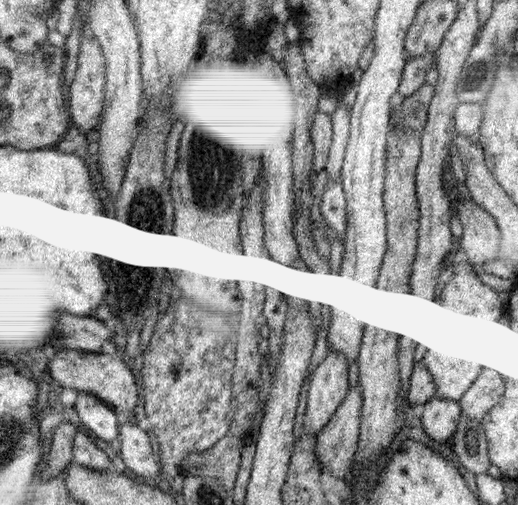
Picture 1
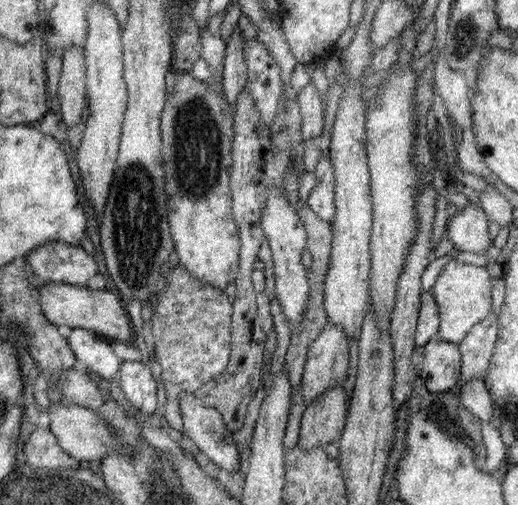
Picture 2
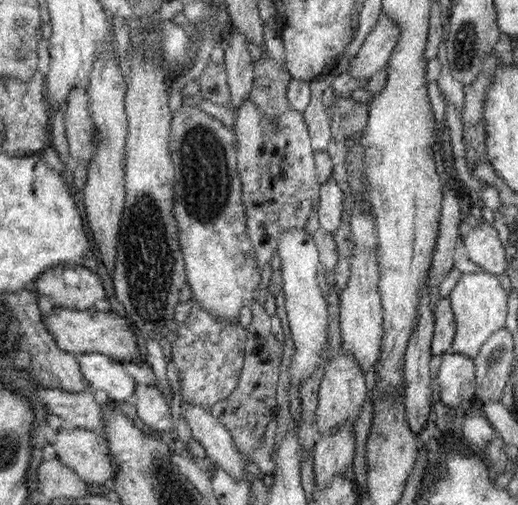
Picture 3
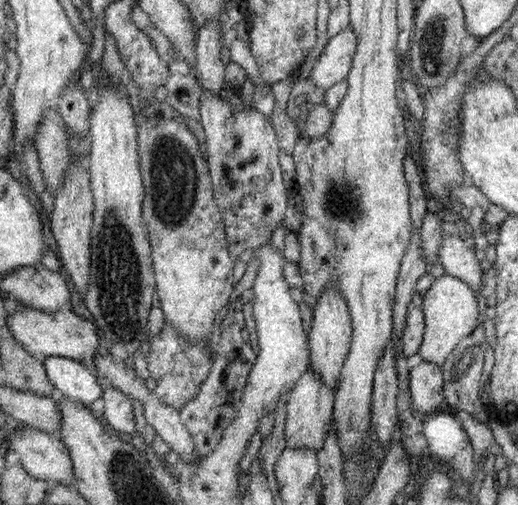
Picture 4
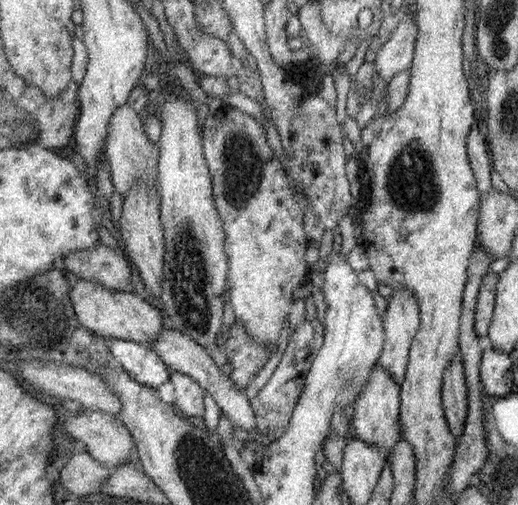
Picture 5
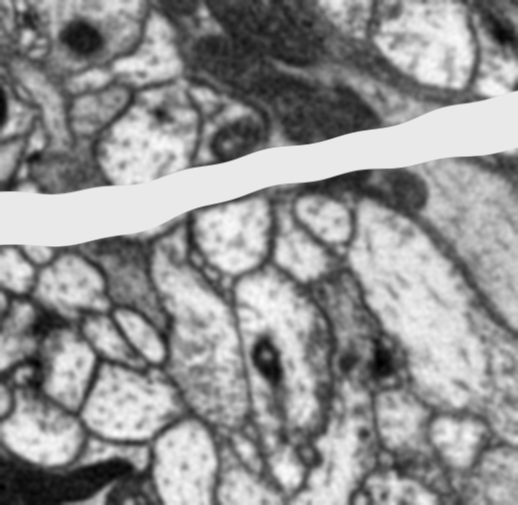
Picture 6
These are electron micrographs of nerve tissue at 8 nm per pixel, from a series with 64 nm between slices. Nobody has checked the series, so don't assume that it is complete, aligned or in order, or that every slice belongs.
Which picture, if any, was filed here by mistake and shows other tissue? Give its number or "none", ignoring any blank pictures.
6

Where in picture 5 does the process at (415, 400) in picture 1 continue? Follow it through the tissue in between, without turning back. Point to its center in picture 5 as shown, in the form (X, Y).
(486, 304)

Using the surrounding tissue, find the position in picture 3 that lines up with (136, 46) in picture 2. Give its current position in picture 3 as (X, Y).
(137, 71)

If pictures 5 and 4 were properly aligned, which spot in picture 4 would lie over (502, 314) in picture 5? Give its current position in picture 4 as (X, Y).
(433, 332)

